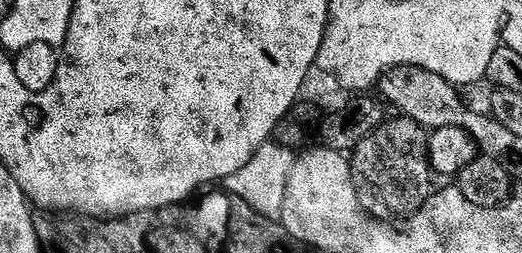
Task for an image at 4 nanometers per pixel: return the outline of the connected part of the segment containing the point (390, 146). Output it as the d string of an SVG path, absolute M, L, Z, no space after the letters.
M386 119L381 127L353 149L349 165L362 211L382 222L402 222L416 214L435 191L435 173L429 167L429 137L414 120Z

